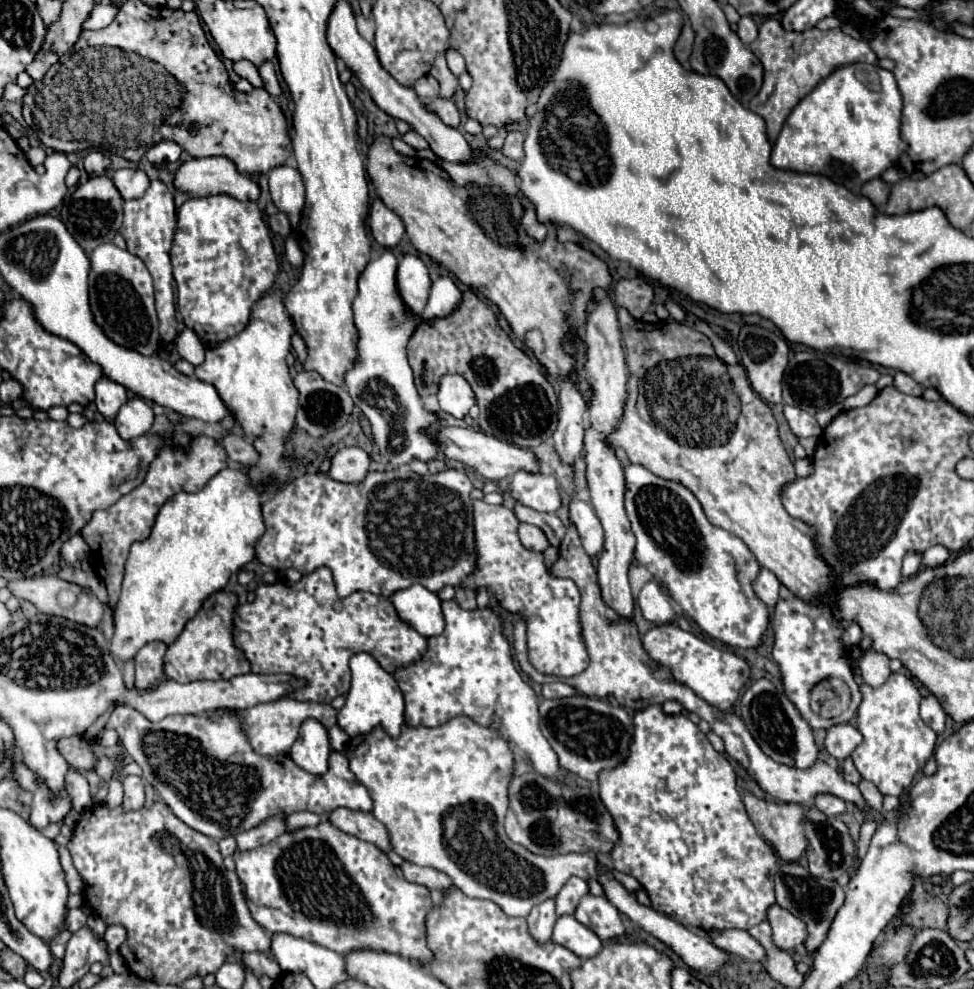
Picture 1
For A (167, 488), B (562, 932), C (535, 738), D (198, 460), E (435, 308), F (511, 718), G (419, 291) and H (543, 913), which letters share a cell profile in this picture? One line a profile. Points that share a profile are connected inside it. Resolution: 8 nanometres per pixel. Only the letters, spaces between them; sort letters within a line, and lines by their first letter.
A D
B
C F
E
G
H

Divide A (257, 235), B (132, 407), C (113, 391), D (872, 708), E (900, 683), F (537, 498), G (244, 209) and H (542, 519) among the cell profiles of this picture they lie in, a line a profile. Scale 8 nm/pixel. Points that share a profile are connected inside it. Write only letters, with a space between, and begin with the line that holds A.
A G
B
C
D E
F
H

